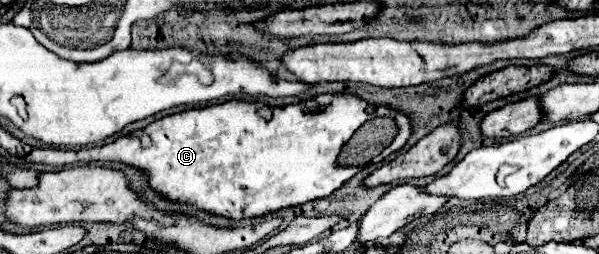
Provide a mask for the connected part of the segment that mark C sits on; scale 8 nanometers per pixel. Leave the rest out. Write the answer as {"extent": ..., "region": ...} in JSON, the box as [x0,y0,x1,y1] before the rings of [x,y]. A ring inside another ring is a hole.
{"extent":[18,93,412,219],"region":[[[324,93],[318,97],[312,97],[308,101],[296,101],[284,107],[276,107],[268,113],[268,117],[260,115],[260,109],[264,109],[266,103],[260,101],[224,101],[218,105],[202,107],[202,109],[188,109],[182,113],[168,115],[164,119],[158,119],[160,123],[150,123],[146,129],[124,135],[112,143],[106,143],[102,147],[92,147],[92,149],[78,149],[78,151],[68,151],[68,149],[38,149],[30,147],[22,141],[18,141],[18,153],[20,157],[32,161],[32,163],[48,163],[48,165],[70,165],[78,161],[108,161],[110,157],[120,163],[130,163],[134,167],[140,167],[144,173],[150,177],[150,185],[162,193],[166,199],[174,203],[190,203],[200,209],[206,209],[216,215],[232,217],[232,219],[252,219],[266,215],[270,211],[278,211],[284,207],[292,205],[302,205],[314,199],[324,199],[332,195],[336,189],[340,189],[348,179],[352,179],[360,167],[340,167],[338,165],[338,155],[342,147],[350,141],[352,133],[366,121],[374,117],[392,117],[396,119],[398,125],[410,125],[412,135],[412,121],[408,115],[386,107],[386,105],[372,105],[366,103],[364,99],[348,93]],[[326,105],[328,109],[324,113],[314,113],[306,115],[302,113],[302,107],[318,107]],[[148,135],[152,139],[152,147],[144,149],[140,145],[140,137]]]}

